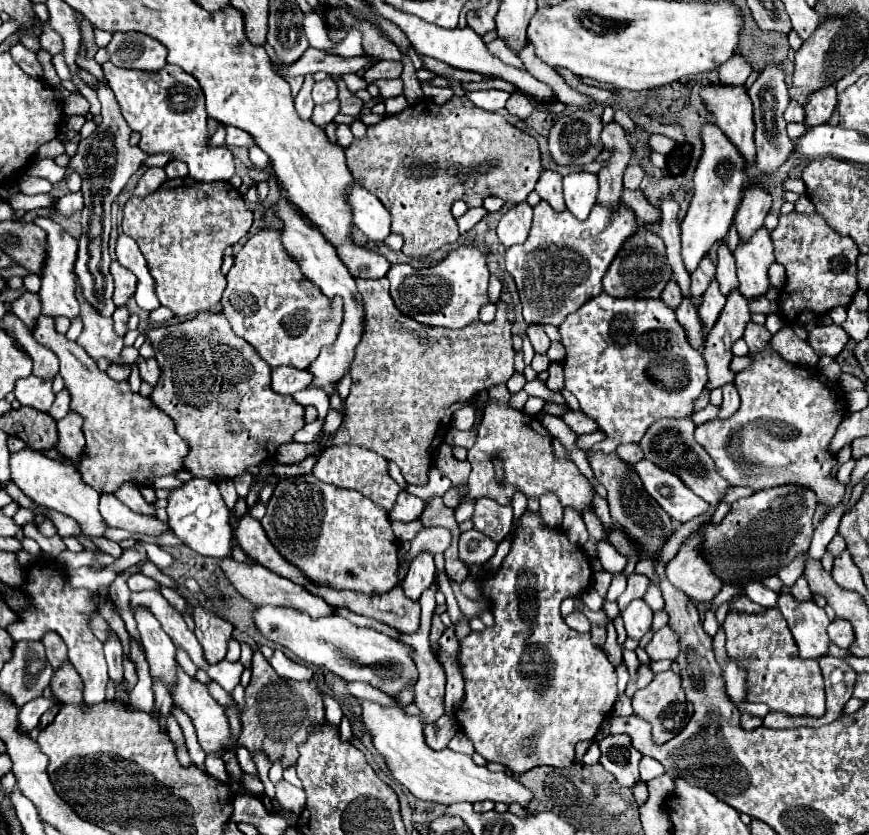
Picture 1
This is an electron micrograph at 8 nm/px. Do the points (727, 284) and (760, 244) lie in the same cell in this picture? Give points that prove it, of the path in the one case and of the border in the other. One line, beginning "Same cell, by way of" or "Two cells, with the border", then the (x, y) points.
Two cells, with the border (732, 253), (736, 261), (736, 274), (740, 283), (738, 290)

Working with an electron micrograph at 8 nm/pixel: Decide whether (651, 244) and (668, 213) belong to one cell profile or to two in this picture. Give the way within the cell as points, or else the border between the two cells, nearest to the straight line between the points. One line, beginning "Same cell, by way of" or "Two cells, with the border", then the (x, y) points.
Two cells, with the border (656, 231), (659, 234), (659, 237), (663, 239), (666, 247), (666, 256), (668, 259), (668, 264), (671, 266), (673, 272), (672, 280)

